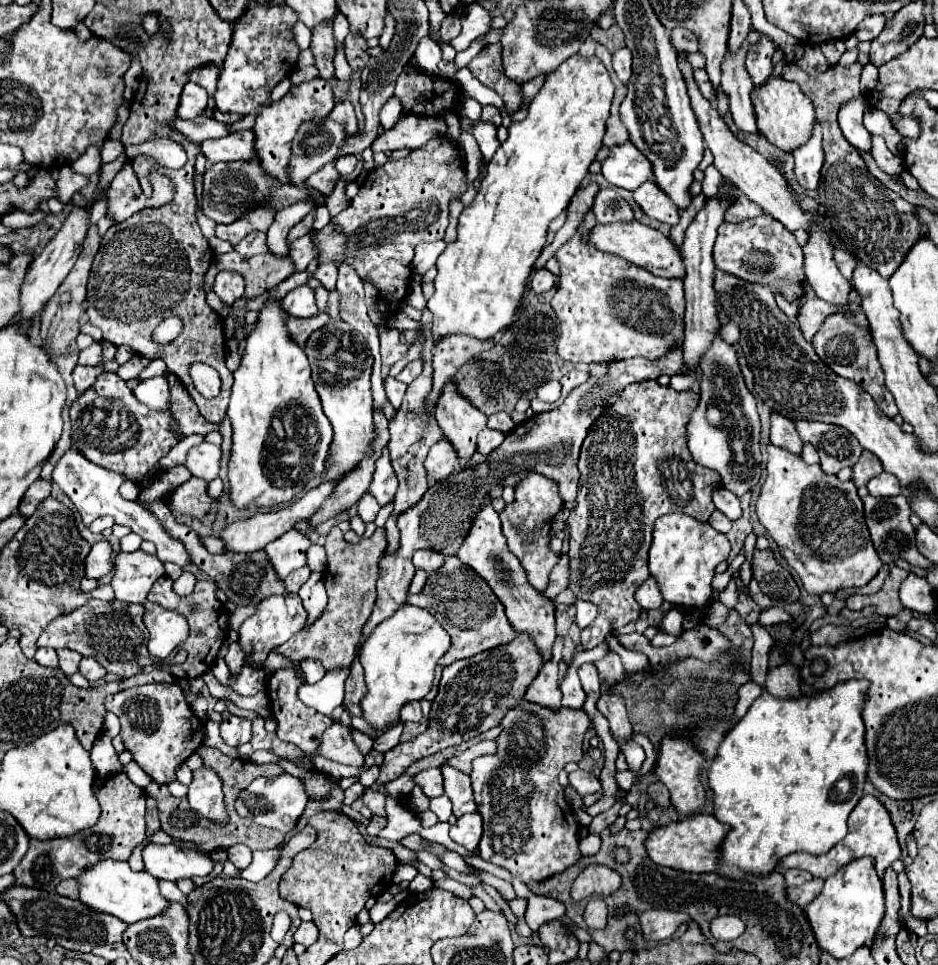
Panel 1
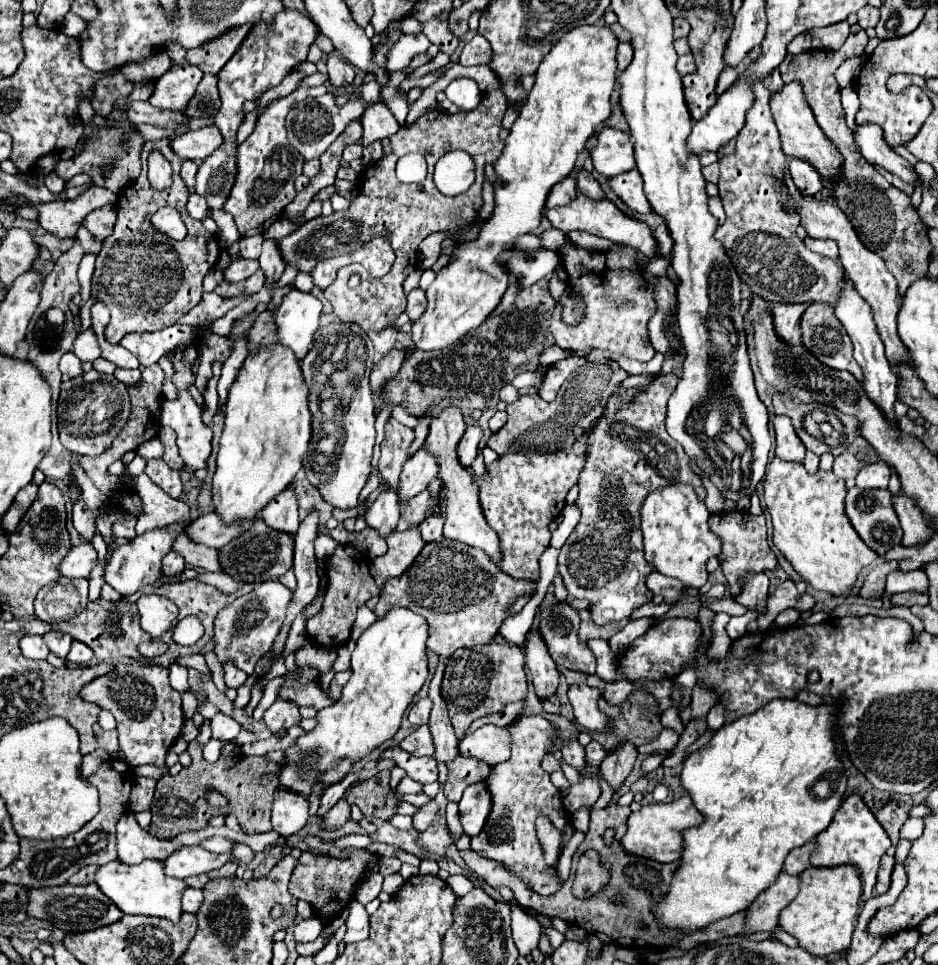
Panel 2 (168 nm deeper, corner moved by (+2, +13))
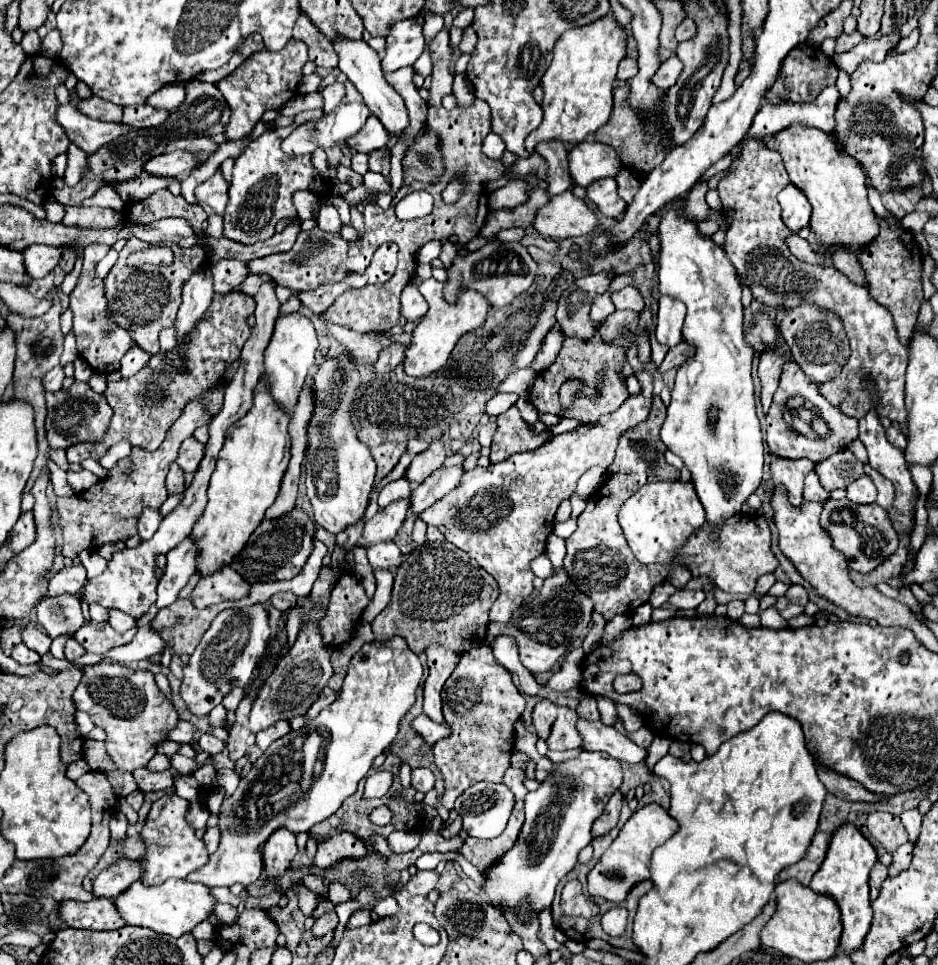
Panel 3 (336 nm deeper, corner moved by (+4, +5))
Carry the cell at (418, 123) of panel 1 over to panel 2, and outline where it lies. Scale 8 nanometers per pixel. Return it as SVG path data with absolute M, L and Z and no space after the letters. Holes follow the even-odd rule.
M374 104L362 114L362 126L364 126L364 136L362 136L362 146L368 146L376 140L384 140L394 136L400 130L398 120L394 114L384 106L384 104Z

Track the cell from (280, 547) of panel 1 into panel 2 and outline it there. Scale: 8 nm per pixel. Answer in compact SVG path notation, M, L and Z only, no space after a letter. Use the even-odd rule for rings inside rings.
M284 490L276 500L268 502L268 506L260 512L260 518L264 518L266 526L278 532L284 532L288 536L296 536L296 528L300 524L298 520L298 504L290 490Z

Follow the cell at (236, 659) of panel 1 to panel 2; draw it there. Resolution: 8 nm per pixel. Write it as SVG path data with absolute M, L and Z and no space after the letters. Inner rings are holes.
M228 660L226 664L224 664L224 672L226 672L226 676L224 676L224 680L226 680L226 686L230 686L230 688L238 688L240 684L244 684L244 680L246 680L246 672L244 670L240 670L232 660Z

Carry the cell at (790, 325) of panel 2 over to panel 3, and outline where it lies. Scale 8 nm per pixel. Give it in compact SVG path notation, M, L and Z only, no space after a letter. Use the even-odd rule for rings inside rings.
M766 352L766 356L760 356L758 376L760 376L760 384L762 384L760 400L762 400L764 412L768 412L770 404L772 404L772 396L778 388L778 376L782 372L782 366L784 366L782 356L774 356L774 352Z

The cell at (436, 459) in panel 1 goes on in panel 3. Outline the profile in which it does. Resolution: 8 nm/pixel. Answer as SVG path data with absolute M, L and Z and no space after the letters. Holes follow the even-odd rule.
M404 498L404 500L392 502L384 510L380 510L372 520L366 520L362 538L358 540L356 546L368 548L368 546L378 544L378 542L394 540L396 532L400 530L402 522L404 522L404 518L408 514L408 506L410 506L410 500Z

